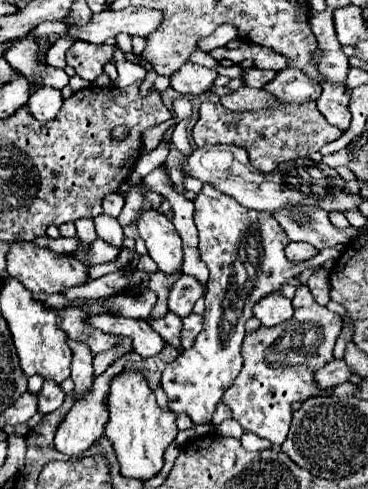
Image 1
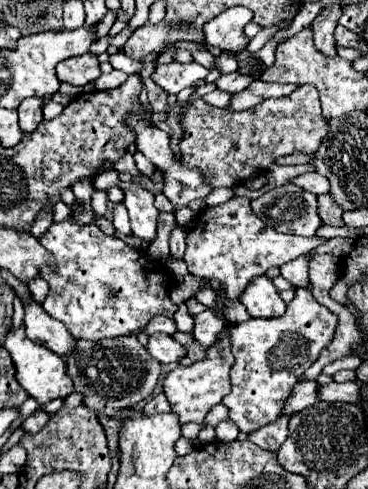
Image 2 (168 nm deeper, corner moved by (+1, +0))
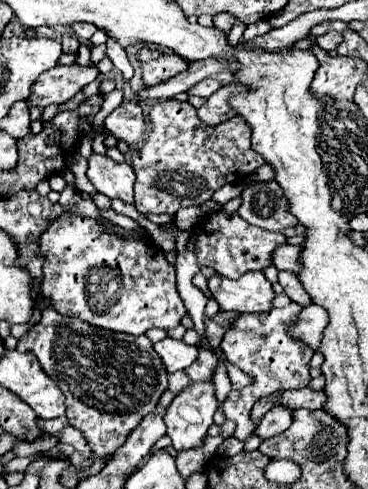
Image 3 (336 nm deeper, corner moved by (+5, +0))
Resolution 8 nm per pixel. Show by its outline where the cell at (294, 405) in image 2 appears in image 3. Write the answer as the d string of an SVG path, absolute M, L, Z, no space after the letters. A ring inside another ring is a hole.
M273 407L273 409L269 409L269 411L263 415L263 419L261 419L259 427L255 429L255 433L257 433L261 439L269 439L269 437L273 437L273 435L283 433L283 431L291 425L291 419L293 419L291 413L293 413L293 411L289 411L287 407Z

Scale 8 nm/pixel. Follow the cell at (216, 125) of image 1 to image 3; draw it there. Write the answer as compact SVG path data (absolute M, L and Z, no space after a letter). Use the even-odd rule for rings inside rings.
M161 101L149 111L153 131L139 151L133 153L135 181L135 209L141 215L167 213L175 215L181 207L201 205L227 183L241 183L257 167L265 163L257 151L251 149L249 123L239 115L227 119L217 127L201 123L197 109L187 101Z

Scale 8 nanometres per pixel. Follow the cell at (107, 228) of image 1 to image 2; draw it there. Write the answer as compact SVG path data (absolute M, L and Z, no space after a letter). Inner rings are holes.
M93 191L91 207L97 215L105 215L107 213L107 193L105 191Z

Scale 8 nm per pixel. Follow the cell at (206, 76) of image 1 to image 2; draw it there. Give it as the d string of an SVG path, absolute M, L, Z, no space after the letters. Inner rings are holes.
M191 61L191 63L167 63L167 65L159 65L155 69L155 73L151 75L151 79L159 87L163 87L167 93L177 95L181 89L203 81L207 73L209 73L209 69L205 69L203 65L199 65L195 61Z

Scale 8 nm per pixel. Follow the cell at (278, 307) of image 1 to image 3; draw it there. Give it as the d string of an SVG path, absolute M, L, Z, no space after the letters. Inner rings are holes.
M263 271L245 273L237 281L213 275L207 283L211 295L215 297L215 301L223 311L263 313L273 309L275 293Z

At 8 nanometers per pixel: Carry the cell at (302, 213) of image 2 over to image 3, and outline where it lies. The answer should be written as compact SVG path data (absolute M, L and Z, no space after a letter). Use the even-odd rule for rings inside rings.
M277 181L247 187L241 197L243 203L237 213L255 227L281 233L299 225L297 217L289 211L289 201L285 199Z

